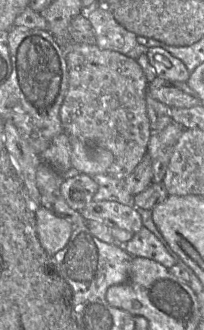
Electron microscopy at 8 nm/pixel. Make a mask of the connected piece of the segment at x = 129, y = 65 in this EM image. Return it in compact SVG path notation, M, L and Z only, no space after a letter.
M70 41L63 48L69 73L68 90L60 108L64 132L111 151L114 161L107 175L125 179L147 154L152 133L147 114L146 75L135 59L116 51L101 49L97 44Z

